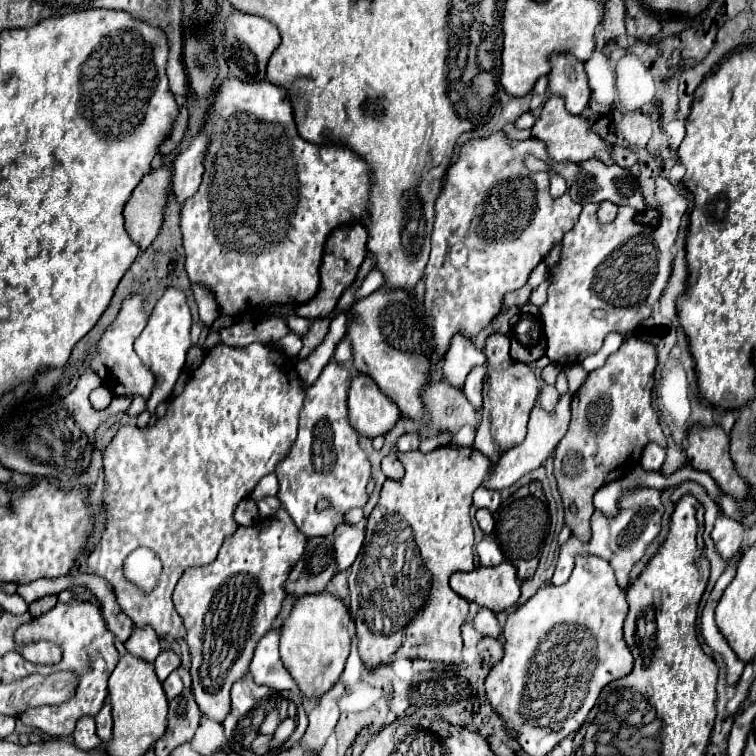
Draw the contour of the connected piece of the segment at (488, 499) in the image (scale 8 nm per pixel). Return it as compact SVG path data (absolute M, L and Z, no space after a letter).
M478 487L474 491L474 505L478 509L486 507L494 513L500 507L500 491L494 491L494 489L488 489L488 487Z

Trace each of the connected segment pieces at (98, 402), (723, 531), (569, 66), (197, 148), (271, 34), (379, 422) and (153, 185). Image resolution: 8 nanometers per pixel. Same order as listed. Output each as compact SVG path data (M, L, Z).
M100 385L98 389L94 389L94 391L92 391L90 401L92 401L92 405L94 405L96 409L106 409L106 407L110 405L110 401L112 401L112 393L110 393L110 389L108 389L108 387Z
M724 513L716 519L716 525L712 529L712 541L718 549L718 553L728 561L732 559L738 551L740 551L740 543L742 543L742 533L744 533L744 527L726 517Z
M558 53L550 57L552 71L548 75L548 89L552 95L566 99L566 109L572 115L580 115L590 103L590 87L584 71L584 63L570 53Z
M206 121L200 127L200 133L192 137L188 147L174 159L174 177L172 187L178 203L184 203L188 197L192 197L202 181L204 173L204 155L208 149L208 137L206 137Z
M234 11L228 17L228 25L226 25L226 61L230 67L230 75L246 81L246 83L256 83L256 81L264 81L266 79L266 63L270 59L270 55L274 53L274 49L280 43L280 33L278 29L266 21L264 17L258 15L248 15L248 13L240 13Z
M356 375L348 393L348 417L360 435L374 439L396 425L400 411L368 375Z
M160 167L148 173L140 185L134 189L132 197L124 207L126 229L132 241L146 251L156 239L162 221L164 209L168 203L168 187L170 187L170 167Z

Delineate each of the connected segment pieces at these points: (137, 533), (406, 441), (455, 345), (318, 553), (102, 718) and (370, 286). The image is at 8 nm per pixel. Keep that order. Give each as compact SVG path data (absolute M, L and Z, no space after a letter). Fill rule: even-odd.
M218 343L192 373L182 395L174 399L174 409L170 403L166 415L146 429L138 429L134 425L122 425L118 429L102 455L108 483L104 489L108 523L98 549L88 557L88 565L96 575L104 577L112 585L122 611L132 617L134 625L150 625L166 639L184 637L184 625L174 609L172 591L186 569L204 567L216 559L224 537L234 533L238 527L232 519L236 503L250 497L256 483L264 475L272 473L276 463L286 457L290 443L298 433L304 393L304 383L300 381L294 363L274 345L252 343L236 349ZM136 547L152 549L162 561L162 577L150 595L142 595L124 579L122 573L122 561Z
M406 433L398 439L396 443L396 449L402 451L402 453L408 453L408 451L416 451L418 449L418 443L420 443L420 435L418 433Z
M458 333L452 337L450 349L444 355L444 363L442 363L444 379L454 387L462 387L468 371L474 365L482 365L482 363L486 363L486 355L480 349L476 349L468 337Z
M314 537L308 539L304 563L300 559L294 565L284 587L290 595L298 595L298 597L306 593L320 593L332 581L334 573L336 573L336 557L334 557L332 539Z
M108 703L96 715L96 731L98 731L98 737L104 743L108 743L112 739L112 715L110 715L110 705Z
M372 269L370 273L368 273L368 277L364 279L364 283L362 283L362 287L358 289L358 293L356 293L356 297L358 299L362 299L362 297L366 297L366 295L370 295L372 291L376 291L376 289L380 289L384 285L384 275L380 273L380 269Z

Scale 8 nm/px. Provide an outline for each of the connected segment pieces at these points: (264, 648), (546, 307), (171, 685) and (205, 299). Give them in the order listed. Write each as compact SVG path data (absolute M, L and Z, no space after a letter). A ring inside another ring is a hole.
M280 629L268 631L254 649L254 659L250 663L250 673L256 683L268 685L276 691L294 691L300 693L296 681L292 675L284 669L280 655L278 655L278 641L280 641Z
M670 185L668 199L664 197L664 205L660 205L660 225L656 229L636 223L634 209L620 207L618 217L612 223L598 223L596 216L598 204L586 203L583 205L574 229L568 231L562 239L562 249L558 263L550 269L552 281L548 285L548 301L540 307L540 315L544 321L546 333L546 357L554 365L574 365L580 363L586 355L594 355L600 351L604 337L608 333L630 335L644 319L648 319L658 303L668 277L670 277L670 249L678 237L678 227L684 211L688 209L688 199Z
M172 671L172 675L168 675L168 679L162 685L164 685L164 691L166 691L168 699L174 699L176 695L182 693L182 679L180 679L178 671Z
M192 285L192 289L194 289L194 297L196 297L196 303L198 303L198 309L200 309L200 319L202 319L202 323L206 327L210 327L216 321L216 317L218 317L216 301L204 287Z

